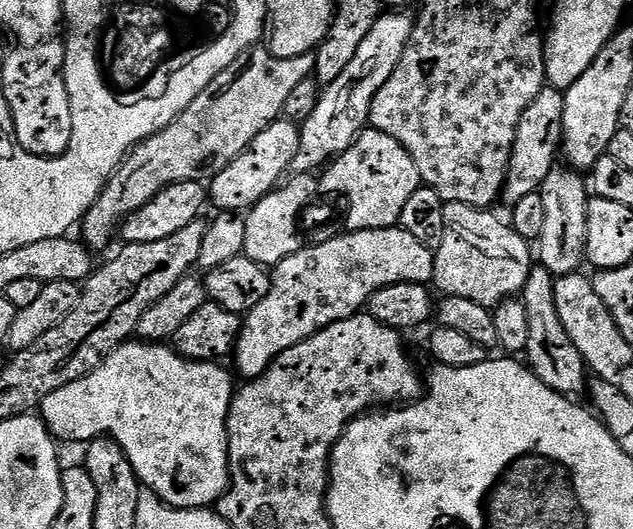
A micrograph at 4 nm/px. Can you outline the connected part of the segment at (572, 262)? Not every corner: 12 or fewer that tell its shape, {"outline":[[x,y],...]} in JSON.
{"outline":[[556,165],[541,188],[537,259],[573,275],[587,257],[589,187]]}

